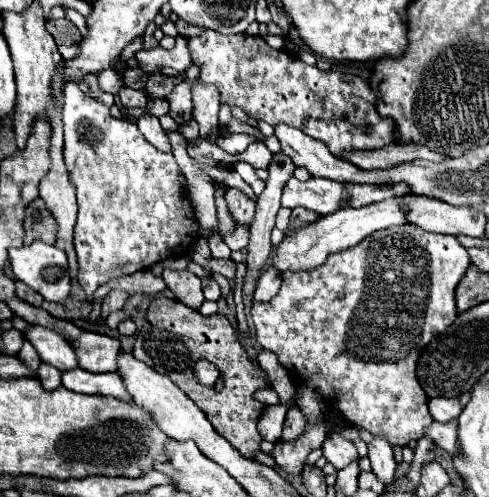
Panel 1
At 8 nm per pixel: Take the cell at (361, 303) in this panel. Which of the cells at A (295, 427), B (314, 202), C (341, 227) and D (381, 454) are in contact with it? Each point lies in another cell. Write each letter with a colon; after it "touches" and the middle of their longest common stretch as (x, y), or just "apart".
A: touches (303, 430)
B: apart
C: touches (344, 249)
D: touches (385, 437)

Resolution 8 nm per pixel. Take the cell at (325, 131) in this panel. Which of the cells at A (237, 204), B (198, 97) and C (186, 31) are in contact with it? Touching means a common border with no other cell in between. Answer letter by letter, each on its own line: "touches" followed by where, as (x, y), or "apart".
A: apart
B: touches (213, 85)
C: touches (197, 35)

